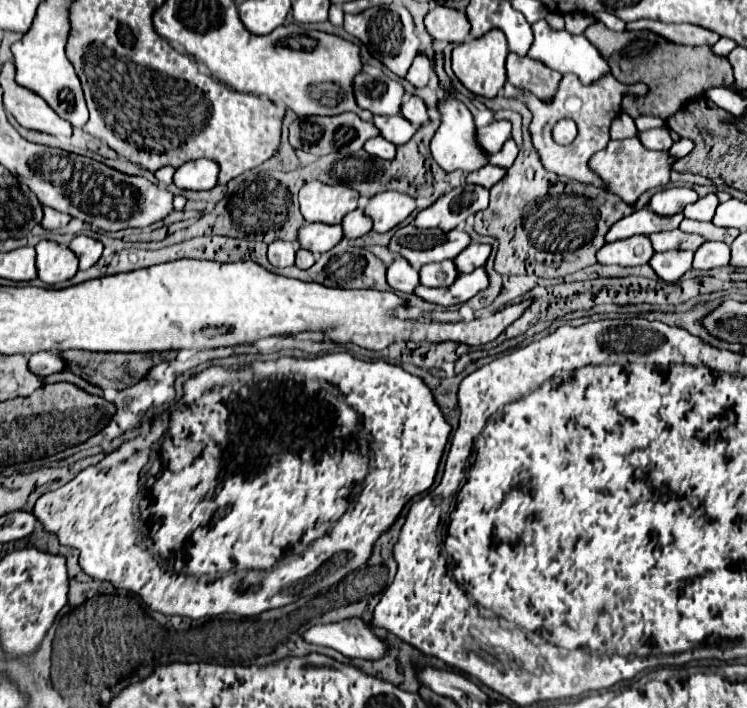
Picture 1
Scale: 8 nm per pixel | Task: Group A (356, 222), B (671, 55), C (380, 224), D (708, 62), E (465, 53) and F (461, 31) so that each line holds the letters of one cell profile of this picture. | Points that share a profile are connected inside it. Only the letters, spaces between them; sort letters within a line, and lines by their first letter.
A
B D
C
E
F

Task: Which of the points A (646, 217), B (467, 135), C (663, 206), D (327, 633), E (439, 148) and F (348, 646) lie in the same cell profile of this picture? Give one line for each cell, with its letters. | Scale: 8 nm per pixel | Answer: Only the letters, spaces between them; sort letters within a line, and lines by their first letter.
A
B E
C
D F

